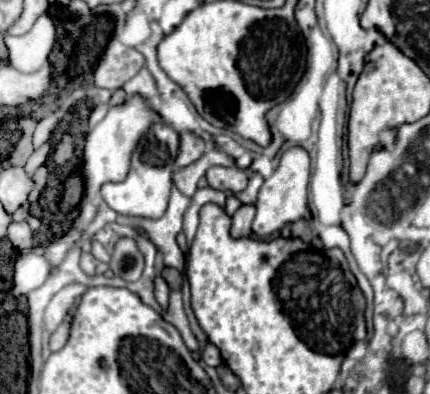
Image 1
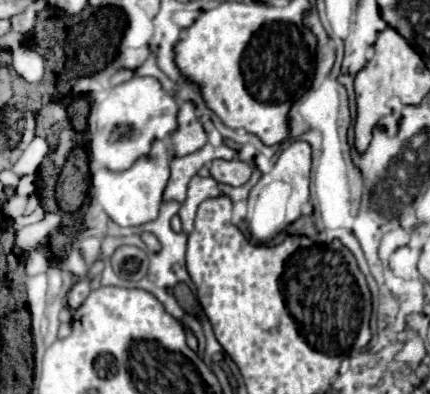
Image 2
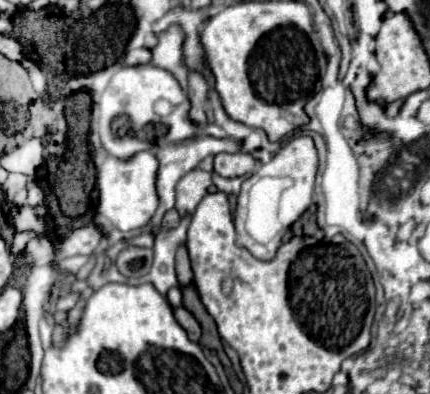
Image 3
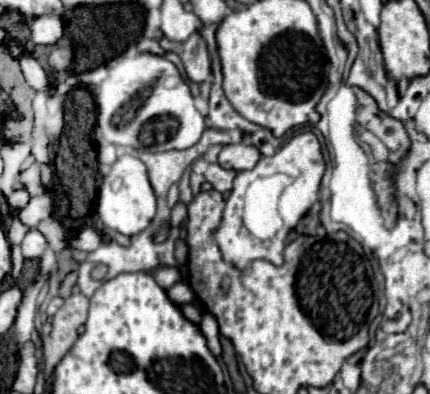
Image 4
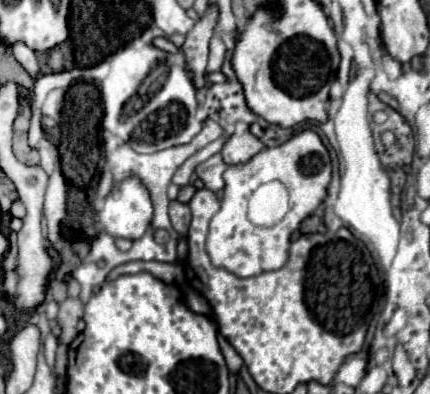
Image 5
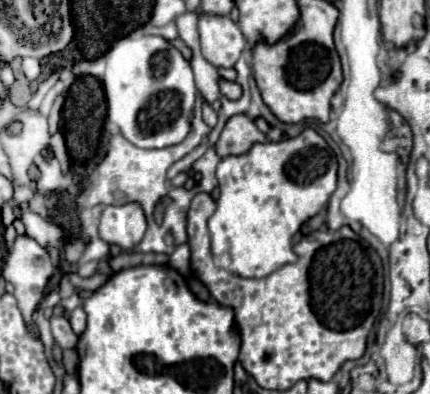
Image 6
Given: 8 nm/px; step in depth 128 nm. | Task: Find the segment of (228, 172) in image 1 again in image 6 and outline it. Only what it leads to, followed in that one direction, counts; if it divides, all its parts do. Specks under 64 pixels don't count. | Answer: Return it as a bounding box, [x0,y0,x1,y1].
[214,114,266,158]

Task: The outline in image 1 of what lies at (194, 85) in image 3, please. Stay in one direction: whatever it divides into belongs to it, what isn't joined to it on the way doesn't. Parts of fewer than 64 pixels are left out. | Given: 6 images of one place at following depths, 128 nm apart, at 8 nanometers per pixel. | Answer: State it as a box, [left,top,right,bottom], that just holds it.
[176,132,206,168]

